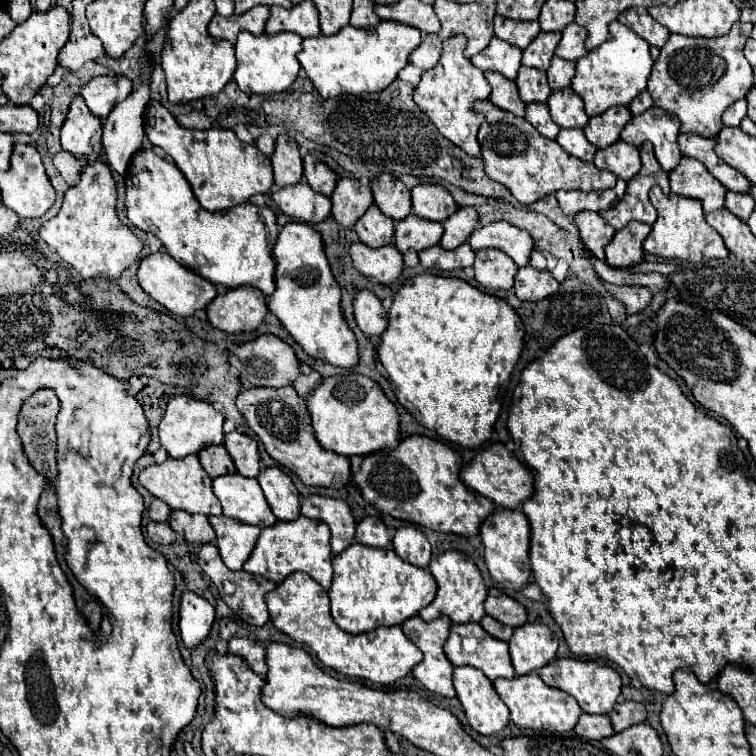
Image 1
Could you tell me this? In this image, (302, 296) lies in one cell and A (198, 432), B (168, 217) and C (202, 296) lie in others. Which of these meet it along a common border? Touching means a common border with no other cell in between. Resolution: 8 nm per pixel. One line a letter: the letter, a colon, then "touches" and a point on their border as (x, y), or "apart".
A: apart
B: touches (275, 262)
C: apart

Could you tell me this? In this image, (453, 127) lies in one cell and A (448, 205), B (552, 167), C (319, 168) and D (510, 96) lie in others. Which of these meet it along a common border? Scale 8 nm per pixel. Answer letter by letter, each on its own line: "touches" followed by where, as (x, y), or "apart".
A: apart
B: touches (478, 131)
C: apart
D: touches (488, 84)

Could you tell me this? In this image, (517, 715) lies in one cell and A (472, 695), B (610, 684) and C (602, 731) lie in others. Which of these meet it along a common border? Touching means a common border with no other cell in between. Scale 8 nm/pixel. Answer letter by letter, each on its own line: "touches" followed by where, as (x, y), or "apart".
A: touches (501, 700)
B: touches (560, 690)
C: touches (576, 721)

